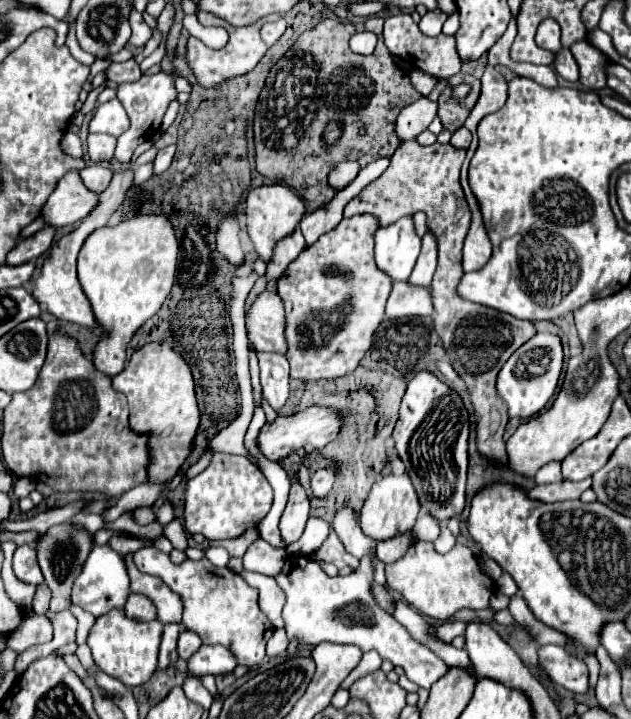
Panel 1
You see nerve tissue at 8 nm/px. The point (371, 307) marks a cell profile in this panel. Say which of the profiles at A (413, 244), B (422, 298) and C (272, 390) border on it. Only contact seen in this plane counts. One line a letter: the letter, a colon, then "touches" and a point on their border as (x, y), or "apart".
A: touches (374, 259)
B: touches (386, 301)
C: touches (289, 367)

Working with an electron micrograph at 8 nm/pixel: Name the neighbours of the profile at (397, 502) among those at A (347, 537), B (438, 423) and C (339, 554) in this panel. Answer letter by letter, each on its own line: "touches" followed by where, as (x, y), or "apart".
A: touches (363, 532)
B: touches (414, 490)
C: apart

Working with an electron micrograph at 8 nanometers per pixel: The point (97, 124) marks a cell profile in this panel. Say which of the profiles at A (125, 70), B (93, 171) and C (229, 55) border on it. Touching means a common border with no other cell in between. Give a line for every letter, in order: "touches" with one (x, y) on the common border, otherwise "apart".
A: apart
B: apart
C: apart

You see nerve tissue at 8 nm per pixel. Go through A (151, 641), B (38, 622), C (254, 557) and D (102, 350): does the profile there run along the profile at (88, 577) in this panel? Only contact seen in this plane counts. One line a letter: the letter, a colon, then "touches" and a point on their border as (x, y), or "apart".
A: touches (109, 612)
B: apart
C: apart
D: apart

